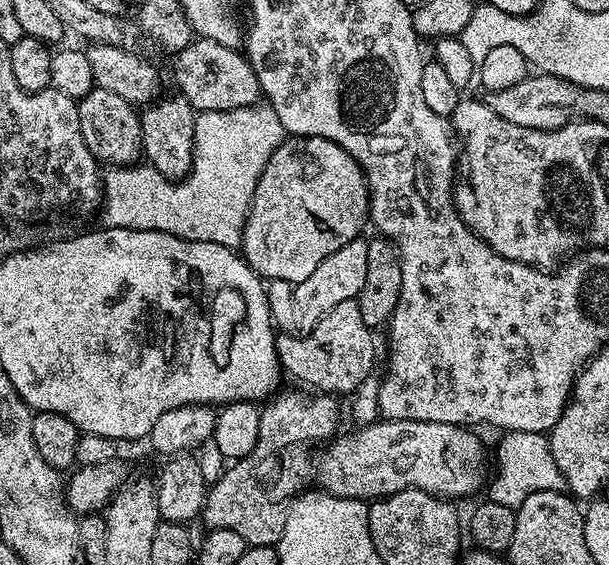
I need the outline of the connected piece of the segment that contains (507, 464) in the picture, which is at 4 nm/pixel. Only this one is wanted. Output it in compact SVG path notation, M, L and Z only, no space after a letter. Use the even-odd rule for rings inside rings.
M505 432L496 449L496 474L491 474L487 486L487 496L503 505L517 506L538 491L553 489L565 492L564 476L554 463L554 455L548 446L547 436L543 433L510 433ZM492 481L492 486L491 485Z

